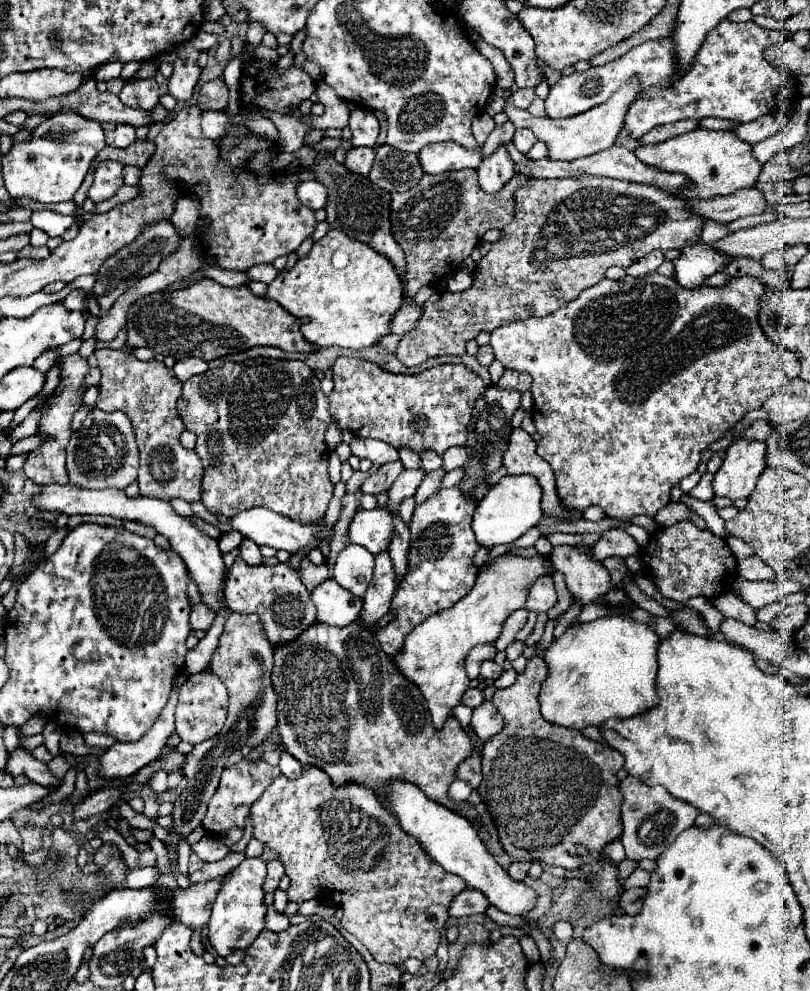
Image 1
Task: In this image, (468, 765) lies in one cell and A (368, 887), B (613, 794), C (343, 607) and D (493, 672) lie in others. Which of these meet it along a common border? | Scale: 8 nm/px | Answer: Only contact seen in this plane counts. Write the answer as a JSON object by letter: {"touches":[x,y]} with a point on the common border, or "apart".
{"A":"apart","B":{"touches":[480,769]},"C":"apart","D":"apart"}

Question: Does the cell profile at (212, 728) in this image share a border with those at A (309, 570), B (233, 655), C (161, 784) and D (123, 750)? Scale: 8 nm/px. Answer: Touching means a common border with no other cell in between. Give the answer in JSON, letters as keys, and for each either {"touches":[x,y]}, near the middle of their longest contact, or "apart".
{"A":"apart","B":{"touches":[226,709]},"C":"apart","D":{"touches":[174,711]}}

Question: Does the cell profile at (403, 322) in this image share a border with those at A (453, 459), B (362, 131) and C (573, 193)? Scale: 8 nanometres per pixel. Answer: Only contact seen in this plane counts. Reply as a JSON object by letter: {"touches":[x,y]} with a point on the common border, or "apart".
{"A":"apart","B":"apart","C":{"touches":[415,322]}}

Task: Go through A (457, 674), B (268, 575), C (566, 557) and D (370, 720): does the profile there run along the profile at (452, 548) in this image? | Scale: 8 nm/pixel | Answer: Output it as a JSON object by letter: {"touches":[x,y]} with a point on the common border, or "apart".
{"A":{"touches":[436,613]},"B":"apart","C":"apart","D":{"touches":[381,646]}}

